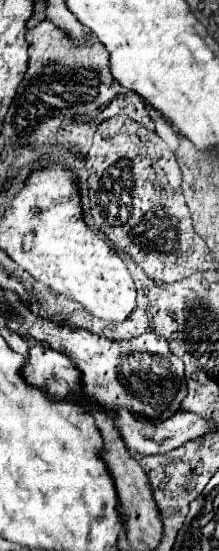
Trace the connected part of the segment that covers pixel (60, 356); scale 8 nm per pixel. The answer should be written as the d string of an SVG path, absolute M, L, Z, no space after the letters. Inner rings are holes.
M34 345L30 349L30 357L22 369L24 381L30 385L46 391L50 397L56 399L70 399L82 395L82 381L72 361L64 357L64 353L54 349L40 349Z

